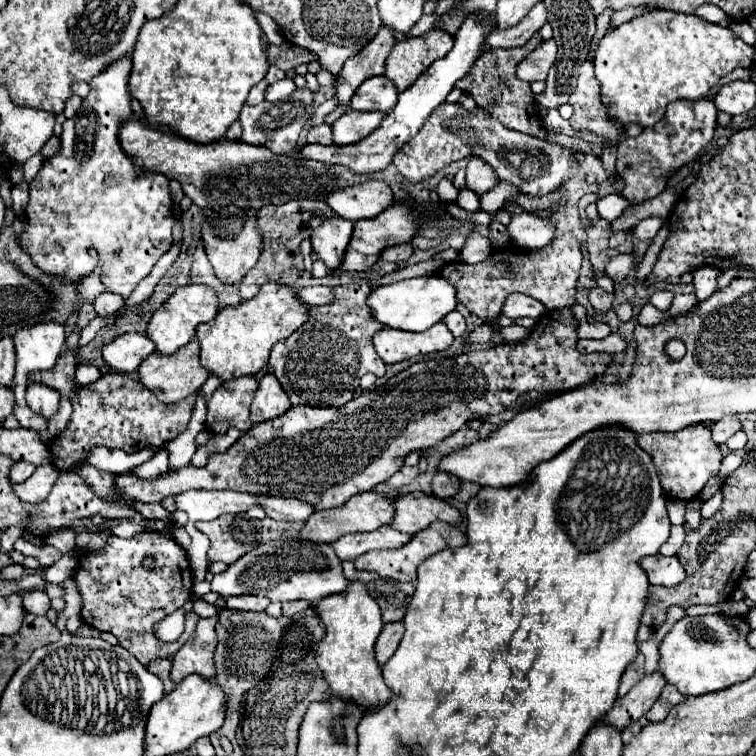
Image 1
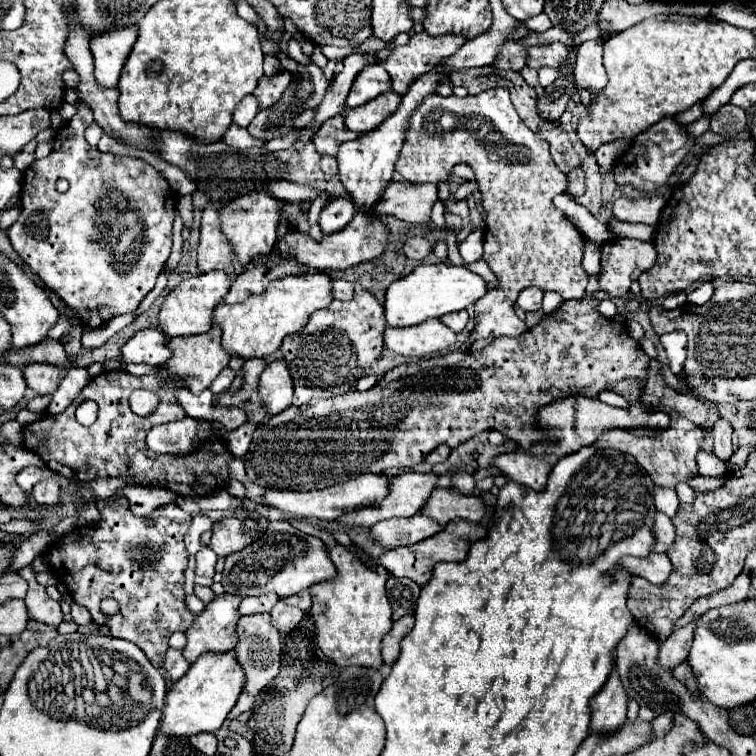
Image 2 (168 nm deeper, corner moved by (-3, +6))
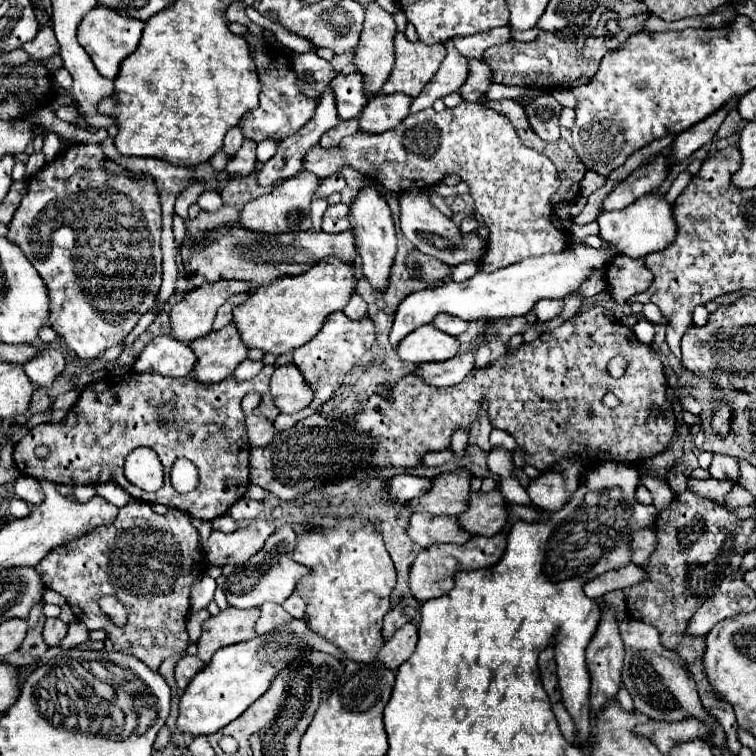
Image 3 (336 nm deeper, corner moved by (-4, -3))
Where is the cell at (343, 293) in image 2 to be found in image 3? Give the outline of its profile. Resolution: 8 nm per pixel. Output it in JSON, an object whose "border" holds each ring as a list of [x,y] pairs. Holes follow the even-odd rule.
{"border":[[[353,293],[351,299],[349,299],[349,303],[347,303],[347,307],[343,309],[343,313],[345,313],[349,319],[359,319],[359,317],[363,317],[363,315],[367,313],[367,303],[363,301],[361,295]]]}

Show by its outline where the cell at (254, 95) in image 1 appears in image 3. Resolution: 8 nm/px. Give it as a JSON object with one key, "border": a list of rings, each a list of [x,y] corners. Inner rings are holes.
{"border":[[[235,125],[235,127],[231,127],[231,129],[227,131],[227,135],[225,135],[223,151],[225,151],[227,155],[235,155],[237,149],[241,147],[241,143],[243,143],[243,131]]]}

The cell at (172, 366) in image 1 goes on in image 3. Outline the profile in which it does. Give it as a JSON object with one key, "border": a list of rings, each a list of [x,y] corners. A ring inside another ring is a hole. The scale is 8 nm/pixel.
{"border":[[[233,323],[219,331],[211,331],[203,339],[195,339],[189,347],[197,357],[193,375],[203,383],[219,383],[227,379],[237,365],[247,359],[247,347],[241,343]]]}

